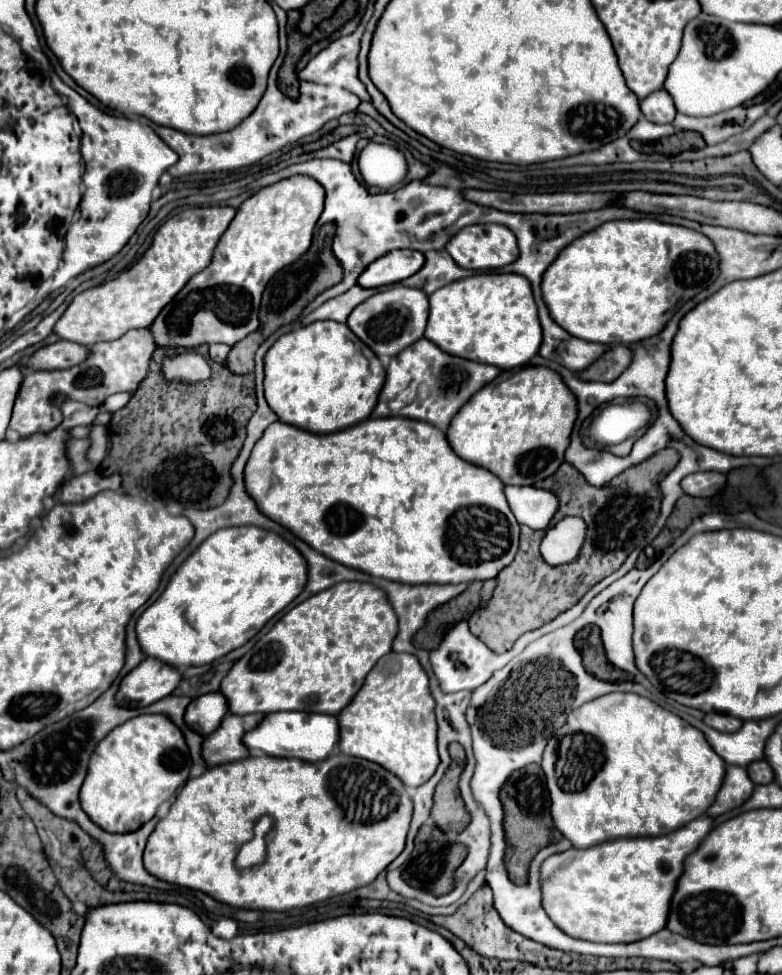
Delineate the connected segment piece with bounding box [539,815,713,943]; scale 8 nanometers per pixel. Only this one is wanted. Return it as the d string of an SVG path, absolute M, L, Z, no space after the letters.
M701 815L661 837L633 837L605 841L587 849L567 849L547 857L541 873L541 905L549 919L567 935L595 943L633 943L667 923L669 901L681 873L683 859L711 831L713 819Z

